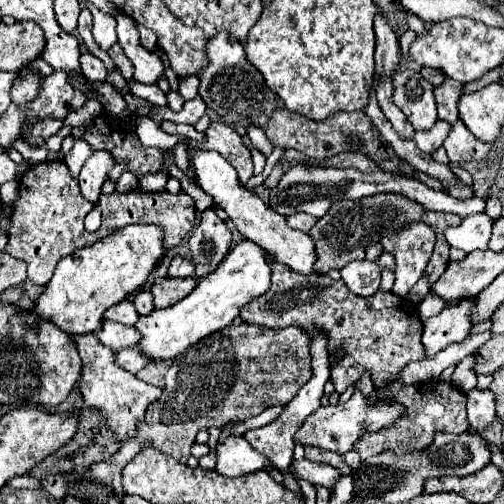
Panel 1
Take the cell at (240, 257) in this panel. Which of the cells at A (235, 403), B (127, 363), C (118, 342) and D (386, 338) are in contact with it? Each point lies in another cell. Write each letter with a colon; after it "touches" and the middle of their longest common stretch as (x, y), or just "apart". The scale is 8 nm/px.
A: touches (198, 342)
B: touches (141, 353)
C: touches (138, 335)
D: touches (263, 292)

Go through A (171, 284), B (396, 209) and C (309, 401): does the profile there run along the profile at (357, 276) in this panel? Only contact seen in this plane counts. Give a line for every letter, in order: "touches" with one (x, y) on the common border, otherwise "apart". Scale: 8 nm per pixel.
A: apart
B: touches (350, 262)
C: apart

